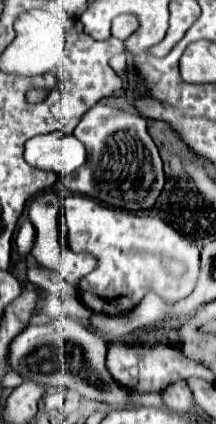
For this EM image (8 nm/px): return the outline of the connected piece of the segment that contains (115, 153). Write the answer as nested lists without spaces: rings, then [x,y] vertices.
[[[97,103],[83,115],[73,135],[85,145],[87,159],[67,181],[71,193],[89,195],[111,207],[129,211],[153,207],[163,191],[165,173],[159,151],[147,133],[147,123],[139,113]]]

